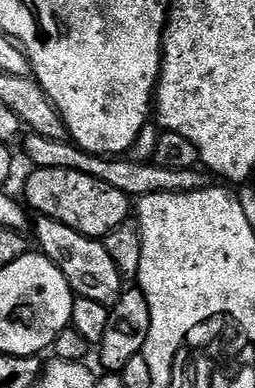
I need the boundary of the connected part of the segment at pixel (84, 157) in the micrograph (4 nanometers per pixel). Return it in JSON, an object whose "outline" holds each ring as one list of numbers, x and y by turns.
{"outline":[[29,133,22,142,30,164,44,169,78,170,82,174,90,174,90,178,98,178,98,182,106,182,106,186,114,186,114,190,122,190,130,198,139,198,158,194,159,192,197,192,209,187,210,176,207,171,187,168,186,170,166,170,151,162,143,164,131,158,119,156,95,156,84,152,76,144,69,141,42,138,36,133]]}

